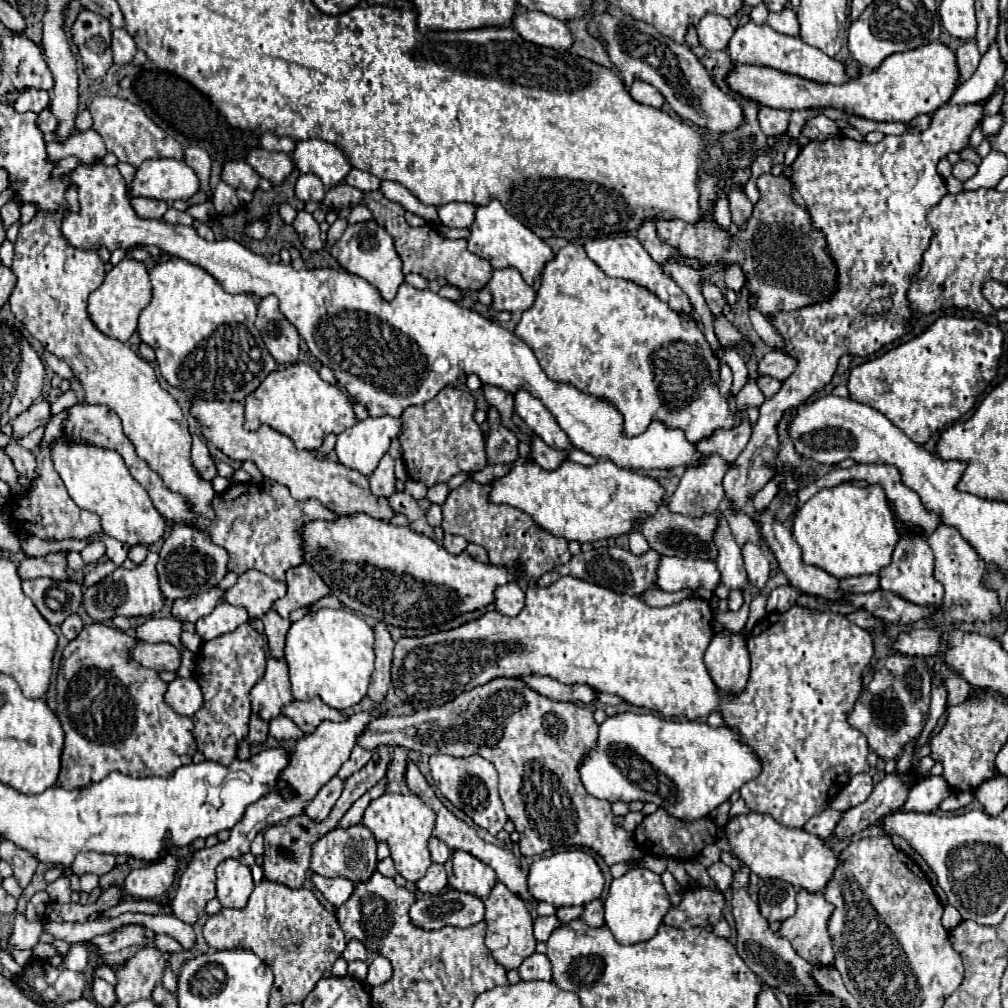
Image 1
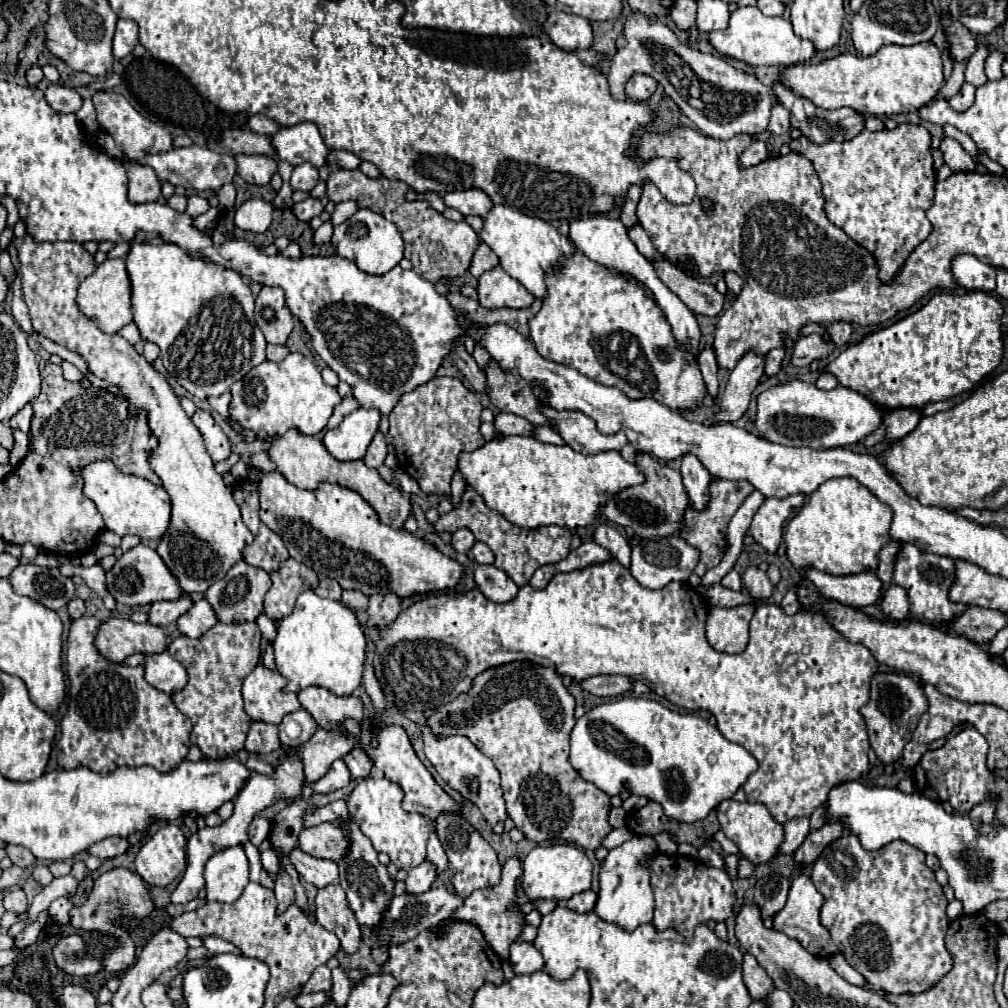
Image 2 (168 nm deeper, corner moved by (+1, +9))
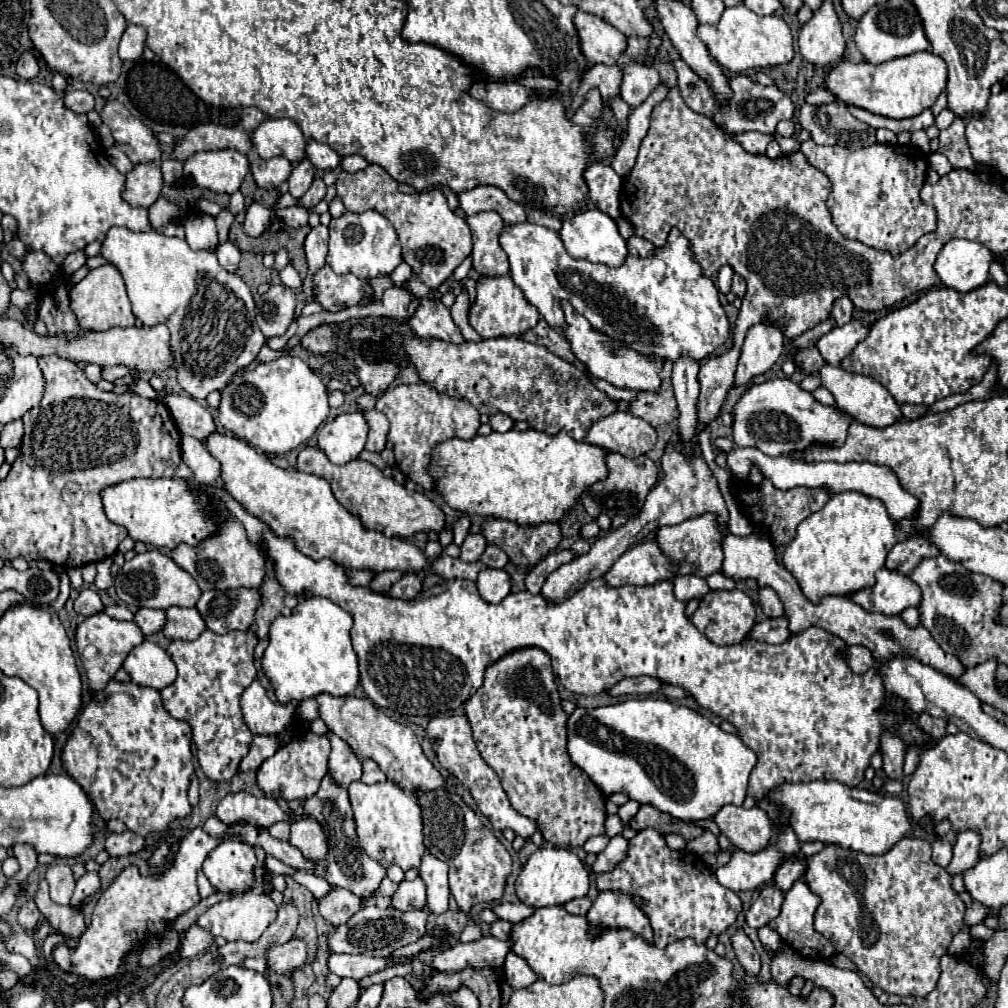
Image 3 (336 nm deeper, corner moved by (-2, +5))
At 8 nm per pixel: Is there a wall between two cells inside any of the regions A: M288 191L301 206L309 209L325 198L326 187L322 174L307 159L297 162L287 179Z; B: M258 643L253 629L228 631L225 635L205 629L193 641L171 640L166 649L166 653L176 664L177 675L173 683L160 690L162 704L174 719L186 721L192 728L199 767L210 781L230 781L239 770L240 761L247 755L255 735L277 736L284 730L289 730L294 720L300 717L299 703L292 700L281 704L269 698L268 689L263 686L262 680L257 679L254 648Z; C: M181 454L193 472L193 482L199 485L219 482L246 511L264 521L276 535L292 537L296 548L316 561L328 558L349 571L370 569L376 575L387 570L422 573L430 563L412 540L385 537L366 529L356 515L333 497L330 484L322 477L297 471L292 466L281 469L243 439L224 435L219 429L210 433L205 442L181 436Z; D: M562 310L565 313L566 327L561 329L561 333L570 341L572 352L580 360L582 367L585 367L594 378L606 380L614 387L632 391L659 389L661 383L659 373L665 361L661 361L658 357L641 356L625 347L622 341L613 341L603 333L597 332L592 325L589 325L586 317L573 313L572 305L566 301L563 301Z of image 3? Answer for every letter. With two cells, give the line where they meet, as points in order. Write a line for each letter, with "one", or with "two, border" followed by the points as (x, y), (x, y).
A: two, border (316, 173), (309, 187), (299, 201)
B: two, border (256, 679), (241, 693), (239, 700), (243, 722), (254, 736)
C: two, border (203, 442), (204, 447), (219, 464), (219, 481)
D: one

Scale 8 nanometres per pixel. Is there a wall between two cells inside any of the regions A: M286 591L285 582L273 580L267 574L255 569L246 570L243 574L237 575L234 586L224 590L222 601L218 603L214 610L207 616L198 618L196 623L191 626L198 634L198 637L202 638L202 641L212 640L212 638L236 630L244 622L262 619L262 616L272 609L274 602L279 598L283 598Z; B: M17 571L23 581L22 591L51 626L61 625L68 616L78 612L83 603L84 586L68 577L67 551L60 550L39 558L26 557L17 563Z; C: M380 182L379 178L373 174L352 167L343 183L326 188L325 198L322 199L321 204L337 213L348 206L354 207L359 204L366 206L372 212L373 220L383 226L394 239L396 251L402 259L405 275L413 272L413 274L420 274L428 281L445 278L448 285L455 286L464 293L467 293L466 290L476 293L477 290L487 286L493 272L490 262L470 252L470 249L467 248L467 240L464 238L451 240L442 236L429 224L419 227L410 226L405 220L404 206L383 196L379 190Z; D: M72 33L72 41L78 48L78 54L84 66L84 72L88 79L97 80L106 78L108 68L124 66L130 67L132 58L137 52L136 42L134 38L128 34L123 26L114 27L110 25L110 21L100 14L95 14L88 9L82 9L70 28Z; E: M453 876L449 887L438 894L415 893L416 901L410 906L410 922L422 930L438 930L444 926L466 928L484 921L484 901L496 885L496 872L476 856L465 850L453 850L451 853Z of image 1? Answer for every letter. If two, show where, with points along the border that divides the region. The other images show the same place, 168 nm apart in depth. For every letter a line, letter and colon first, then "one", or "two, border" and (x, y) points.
A: two, border (222, 601), (240, 606), (246, 612), (249, 620)
B: two, border (69, 579), (53, 579), (41, 576), (23, 581)
C: two, border (344, 182), (364, 191), (378, 189)
D: two, border (114, 27), (111, 31), (110, 39), (112, 64), (114, 66)
E: two, border (449, 887), (457, 891), (472, 893), (482, 900)

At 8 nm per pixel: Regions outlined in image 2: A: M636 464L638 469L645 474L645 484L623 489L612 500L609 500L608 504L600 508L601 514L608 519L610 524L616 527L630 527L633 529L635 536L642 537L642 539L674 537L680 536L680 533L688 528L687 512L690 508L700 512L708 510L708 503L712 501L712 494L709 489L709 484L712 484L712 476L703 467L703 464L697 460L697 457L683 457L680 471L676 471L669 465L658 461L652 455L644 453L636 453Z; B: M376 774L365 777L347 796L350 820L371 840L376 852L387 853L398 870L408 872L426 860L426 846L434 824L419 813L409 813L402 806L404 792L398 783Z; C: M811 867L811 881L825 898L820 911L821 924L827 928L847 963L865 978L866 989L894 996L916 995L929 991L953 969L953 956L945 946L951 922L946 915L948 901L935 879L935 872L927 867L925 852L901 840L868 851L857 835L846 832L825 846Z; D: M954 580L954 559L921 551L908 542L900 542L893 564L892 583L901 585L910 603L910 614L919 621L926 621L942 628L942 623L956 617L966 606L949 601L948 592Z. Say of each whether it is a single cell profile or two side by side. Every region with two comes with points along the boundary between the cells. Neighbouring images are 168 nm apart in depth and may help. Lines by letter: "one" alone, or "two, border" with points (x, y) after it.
A: two, border (680, 471), (682, 482), (692, 507)
B: one
C: one
D: one

